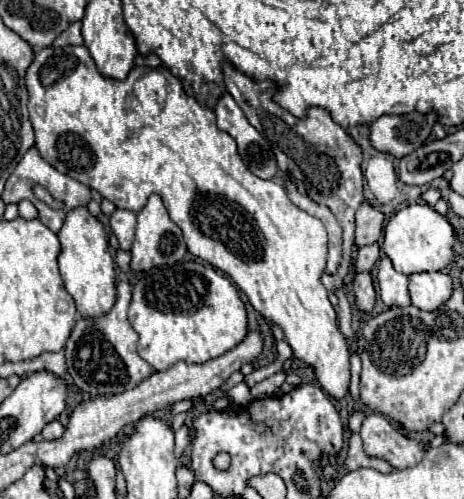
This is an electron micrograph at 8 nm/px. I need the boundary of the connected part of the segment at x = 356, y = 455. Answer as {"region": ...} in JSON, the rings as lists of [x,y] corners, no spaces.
{"region":[[[358,433],[351,435],[349,440],[349,450],[347,450],[347,458],[345,458],[345,468],[347,470],[357,470],[361,466],[367,468],[375,468],[379,472],[391,472],[393,468],[387,462],[377,462],[375,458],[369,458],[363,449],[362,440]]]}

